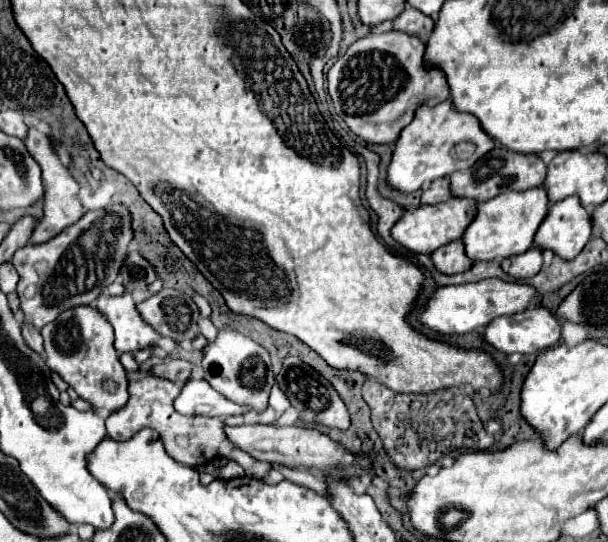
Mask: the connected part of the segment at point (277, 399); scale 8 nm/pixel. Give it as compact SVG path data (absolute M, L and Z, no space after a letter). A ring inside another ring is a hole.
M273 386L273 394L271 394L271 398L269 398L269 406L275 410L275 416L279 418L279 416L289 408L289 400L285 398L285 394L281 394L281 390L277 390L277 388Z

